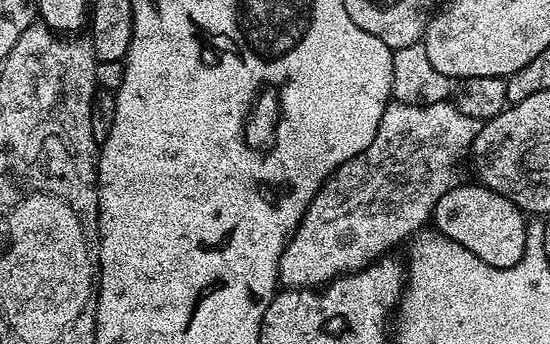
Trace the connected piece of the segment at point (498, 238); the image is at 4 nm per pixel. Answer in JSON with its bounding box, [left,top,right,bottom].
[434,184,528,270]

